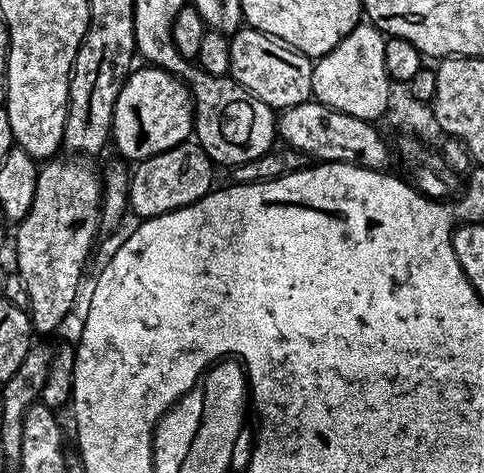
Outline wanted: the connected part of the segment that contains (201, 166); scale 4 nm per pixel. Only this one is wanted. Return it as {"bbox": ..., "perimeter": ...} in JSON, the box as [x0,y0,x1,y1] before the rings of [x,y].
{"bbox":[127,142,216,218],"perimeter":[[[184,142],[161,154],[153,154],[148,160],[138,161],[134,168],[135,172],[130,173],[127,202],[130,211],[135,211],[139,218],[169,214],[173,210],[189,206],[212,191],[216,183],[216,165],[212,164],[198,142]]]}

